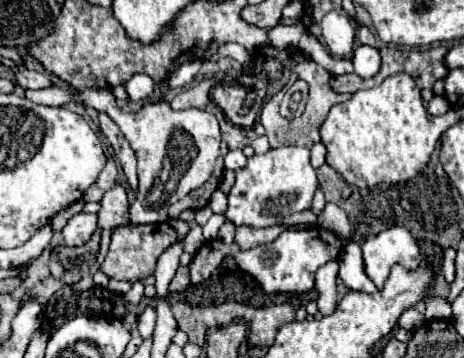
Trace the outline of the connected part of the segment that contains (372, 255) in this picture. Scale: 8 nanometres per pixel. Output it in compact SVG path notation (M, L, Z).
M394 226L376 236L370 236L362 244L362 252L364 270L378 286L378 290L382 288L394 264L402 264L404 268L420 266L420 248L410 230L406 230L404 226Z

